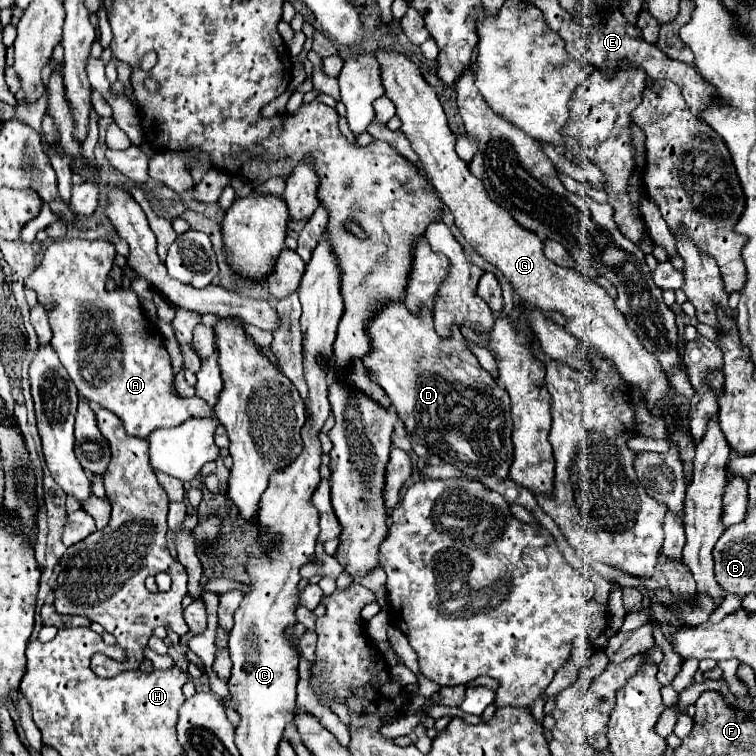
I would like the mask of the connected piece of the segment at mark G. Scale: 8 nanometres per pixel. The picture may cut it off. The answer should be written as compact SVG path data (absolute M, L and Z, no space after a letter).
M389 48L375 50L375 56L383 72L385 96L395 104L397 116L403 122L401 132L405 132L405 136L411 140L411 146L421 160L421 168L427 172L443 204L455 216L455 226L465 240L513 284L523 302L543 310L563 312L569 320L565 326L567 332L579 340L591 340L603 356L611 358L621 378L629 386L637 386L645 392L647 408L653 410L655 400L667 398L669 380L663 374L663 368L657 364L657 358L643 348L641 340L637 340L637 334L627 326L625 316L615 308L613 298L605 296L601 286L593 284L577 270L555 266L543 254L543 240L535 232L517 224L505 208L489 198L483 180L475 178L469 170L469 164L457 156L455 134L449 130L439 98L425 82L421 70L407 56Z

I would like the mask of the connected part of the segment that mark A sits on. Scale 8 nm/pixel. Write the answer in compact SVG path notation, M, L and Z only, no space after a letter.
M61 240L47 248L37 270L25 280L25 284L37 292L37 300L47 308L49 324L53 330L51 346L61 358L73 384L89 402L117 414L123 420L125 430L139 438L147 438L157 428L175 428L189 418L211 416L213 410L203 400L177 398L171 394L175 374L169 354L163 346L161 332L157 332L155 326L151 330L151 320L143 314L137 294L127 288L105 288L107 274L113 268L115 256L115 246L107 240Z

